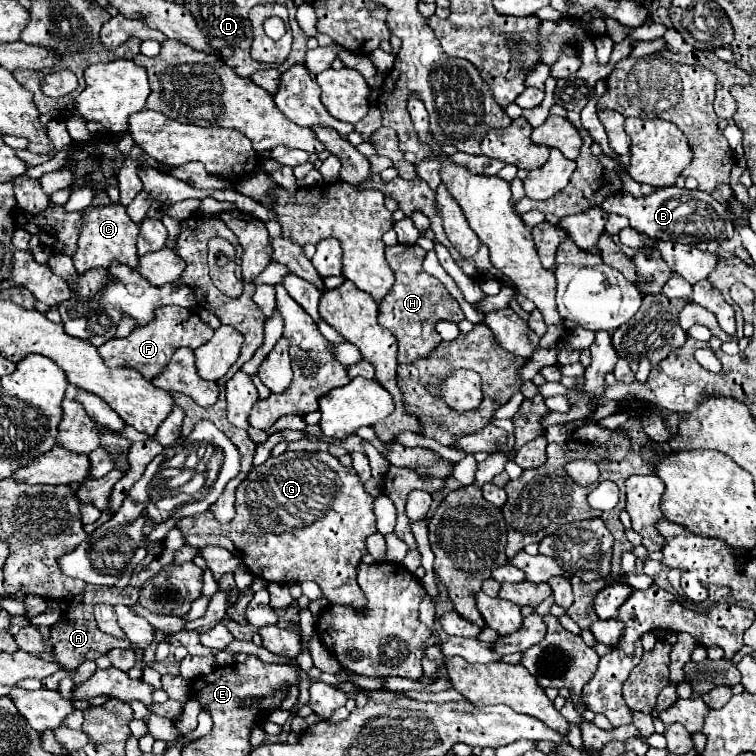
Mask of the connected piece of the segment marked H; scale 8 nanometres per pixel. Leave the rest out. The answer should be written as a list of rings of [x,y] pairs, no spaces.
[[[397,243],[393,247],[387,247],[385,253],[389,267],[395,271],[395,285],[381,303],[381,325],[395,333],[399,341],[399,363],[413,363],[415,359],[423,359],[423,355],[429,355],[441,343],[439,333],[435,331],[435,325],[439,321],[459,323],[465,319],[465,315],[459,303],[449,295],[445,285],[423,271],[421,263],[425,257],[425,249],[421,249],[419,245]]]

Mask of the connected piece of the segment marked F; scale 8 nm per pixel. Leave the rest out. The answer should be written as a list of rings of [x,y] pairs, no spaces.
[[[159,307],[155,311],[155,319],[149,325],[133,329],[125,339],[117,339],[117,337],[109,339],[107,343],[103,343],[99,347],[99,355],[105,359],[105,363],[109,367],[117,367],[117,365],[135,367],[137,371],[143,373],[143,377],[147,381],[151,381],[159,373],[163,373],[163,369],[167,369],[171,355],[179,347],[197,349],[197,347],[205,345],[213,333],[215,331],[207,323],[203,323],[195,311],[187,311],[183,307]]]

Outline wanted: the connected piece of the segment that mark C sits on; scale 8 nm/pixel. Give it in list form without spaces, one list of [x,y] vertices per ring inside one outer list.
[[[111,203],[109,207],[89,205],[87,209],[83,209],[83,231],[79,233],[77,251],[73,255],[77,273],[85,273],[91,267],[109,267],[113,259],[127,263],[129,267],[137,267],[139,263],[137,247],[135,247],[137,235],[139,235],[139,225],[129,219],[123,205],[115,205],[115,203]]]

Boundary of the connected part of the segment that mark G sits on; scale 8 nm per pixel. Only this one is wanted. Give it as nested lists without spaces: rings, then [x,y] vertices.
[[[285,451],[279,457],[269,457],[265,465],[249,471],[247,479],[241,483],[243,491],[247,491],[247,507],[243,507],[243,495],[237,491],[235,509],[237,515],[229,525],[221,525],[215,517],[205,511],[195,517],[183,517],[179,527],[187,535],[225,535],[233,541],[235,549],[241,553],[247,569],[257,577],[281,585],[301,583],[305,579],[315,581],[323,595],[337,605],[351,605],[355,609],[363,609],[367,605],[363,591],[357,583],[357,565],[361,557],[367,553],[367,537],[377,533],[375,513],[373,513],[373,497],[365,491],[353,467],[343,467],[331,453],[307,453],[307,451]]]

